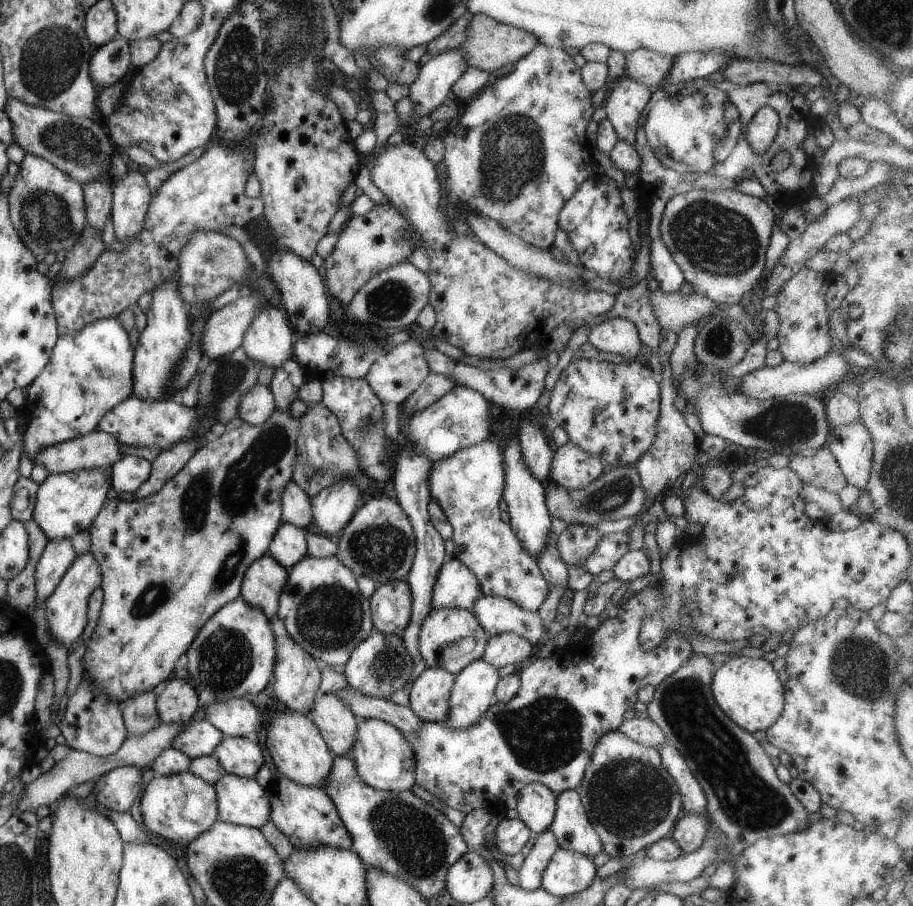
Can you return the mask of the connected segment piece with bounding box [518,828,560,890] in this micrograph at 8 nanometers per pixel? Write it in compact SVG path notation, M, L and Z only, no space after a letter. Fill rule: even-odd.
M549 828L537 836L518 872L520 874L519 887L528 890L541 887L542 873L558 847L560 847L559 842Z

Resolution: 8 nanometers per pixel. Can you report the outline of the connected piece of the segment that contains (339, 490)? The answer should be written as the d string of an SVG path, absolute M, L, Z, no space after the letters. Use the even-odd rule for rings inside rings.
M351 478L330 483L311 498L313 522L309 529L335 539L354 516L356 501L363 496Z

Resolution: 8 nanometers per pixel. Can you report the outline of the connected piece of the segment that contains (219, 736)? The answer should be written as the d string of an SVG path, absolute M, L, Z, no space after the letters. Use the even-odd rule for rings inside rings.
M194 719L172 739L171 746L193 759L198 756L214 755L215 748L224 737L225 734L206 719L200 719L199 722Z

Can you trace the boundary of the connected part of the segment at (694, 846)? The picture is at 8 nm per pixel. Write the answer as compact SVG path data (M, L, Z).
M682 814L671 830L670 837L683 854L687 855L700 848L709 826L710 820L706 815Z

